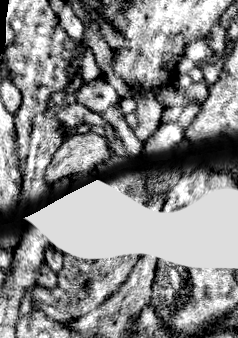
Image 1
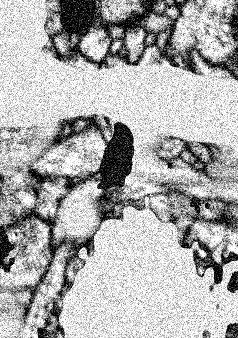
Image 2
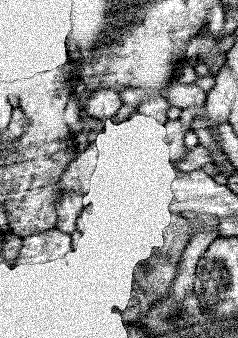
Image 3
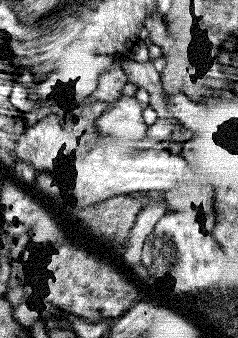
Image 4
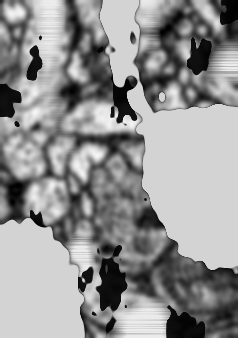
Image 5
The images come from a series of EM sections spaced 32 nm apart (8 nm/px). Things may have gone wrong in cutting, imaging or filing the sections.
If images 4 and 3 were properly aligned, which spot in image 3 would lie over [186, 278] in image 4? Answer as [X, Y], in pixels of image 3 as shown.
[235, 296]

